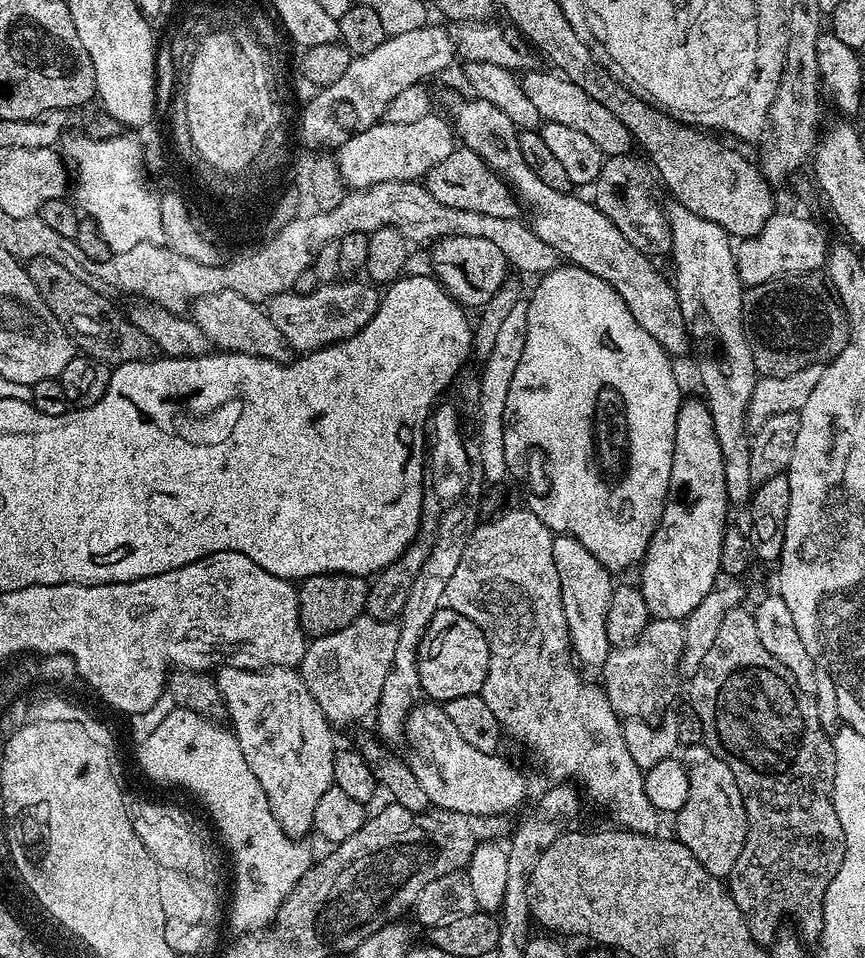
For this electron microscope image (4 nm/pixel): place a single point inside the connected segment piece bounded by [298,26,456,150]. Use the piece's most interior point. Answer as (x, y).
(358, 100)

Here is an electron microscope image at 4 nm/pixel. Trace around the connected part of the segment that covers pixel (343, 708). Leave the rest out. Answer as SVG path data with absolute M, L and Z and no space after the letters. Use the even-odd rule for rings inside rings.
M363 614L334 633L317 636L300 659L298 671L306 682L306 690L318 702L329 724L352 724L363 716L371 717L394 662L399 630L395 623L376 620Z

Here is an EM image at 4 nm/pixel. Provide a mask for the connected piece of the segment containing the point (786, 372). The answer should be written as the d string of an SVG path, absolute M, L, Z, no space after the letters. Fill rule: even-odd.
M816 274L753 284L744 293L742 310L744 332L760 376L789 376L806 366L825 365L848 345L848 315L836 293Z

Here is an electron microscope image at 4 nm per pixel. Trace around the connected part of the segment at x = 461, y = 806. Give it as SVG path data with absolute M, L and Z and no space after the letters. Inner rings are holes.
M420 702L404 724L403 739L412 753L406 756L414 778L426 790L433 809L475 816L508 816L524 800L524 776L500 754L474 750L462 739L454 722L436 702Z

